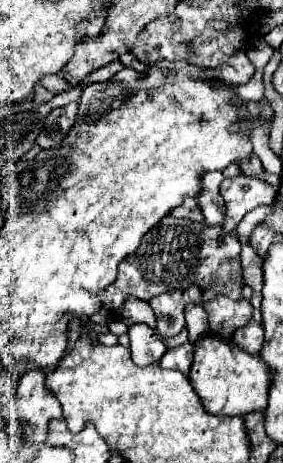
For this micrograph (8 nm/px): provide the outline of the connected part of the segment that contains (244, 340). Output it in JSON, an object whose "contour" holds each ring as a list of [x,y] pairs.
{"contour":[[[250,321],[246,327],[242,327],[242,329],[238,329],[238,331],[234,333],[232,341],[234,341],[240,349],[248,351],[250,355],[258,355],[260,349],[262,349],[262,345],[264,345],[264,329],[262,329],[262,323]]]}

